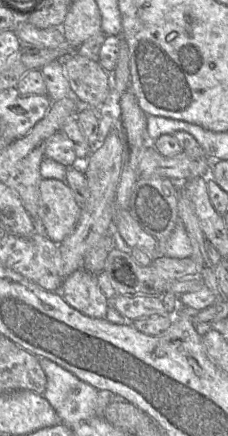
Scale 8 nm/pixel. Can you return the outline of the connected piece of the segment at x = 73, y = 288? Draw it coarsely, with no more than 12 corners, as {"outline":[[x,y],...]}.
{"outline":[[78,269],[60,292],[82,314],[106,318],[96,275]]}

